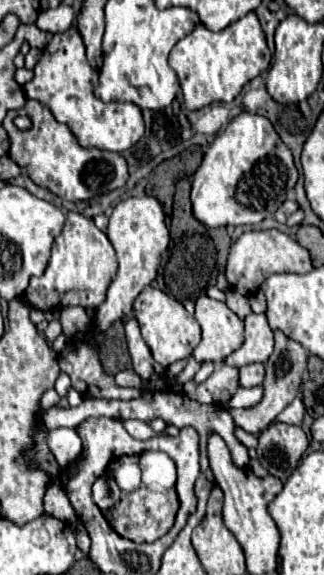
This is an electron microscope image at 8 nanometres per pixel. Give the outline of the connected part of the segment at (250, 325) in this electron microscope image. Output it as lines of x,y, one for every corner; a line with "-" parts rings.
252,312
244,318
244,324
246,324
244,344
224,360
226,364
236,366
236,368
242,368
254,362
266,362
270,354
274,352
274,336
268,326
266,314

